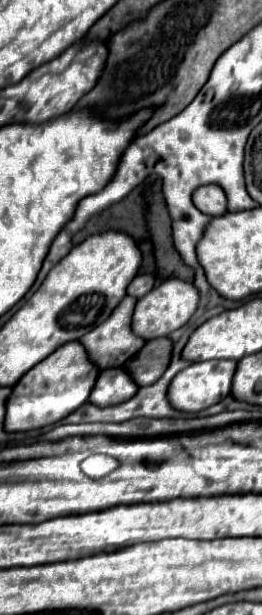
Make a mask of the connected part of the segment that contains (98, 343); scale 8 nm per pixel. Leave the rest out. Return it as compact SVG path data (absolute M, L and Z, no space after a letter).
M124 296L120 304L112 310L106 322L98 324L80 338L80 344L86 348L90 362L98 370L122 366L130 360L146 342L132 334L130 330L130 314L134 312L136 298Z

